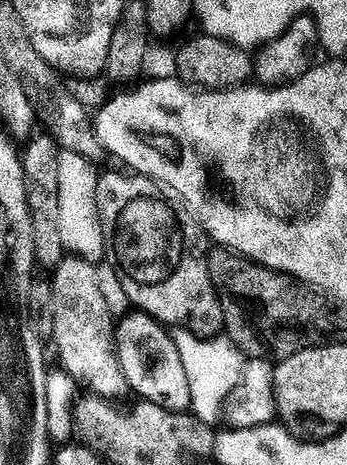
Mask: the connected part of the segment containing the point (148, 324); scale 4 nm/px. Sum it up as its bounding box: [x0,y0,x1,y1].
[114,309,190,412]

